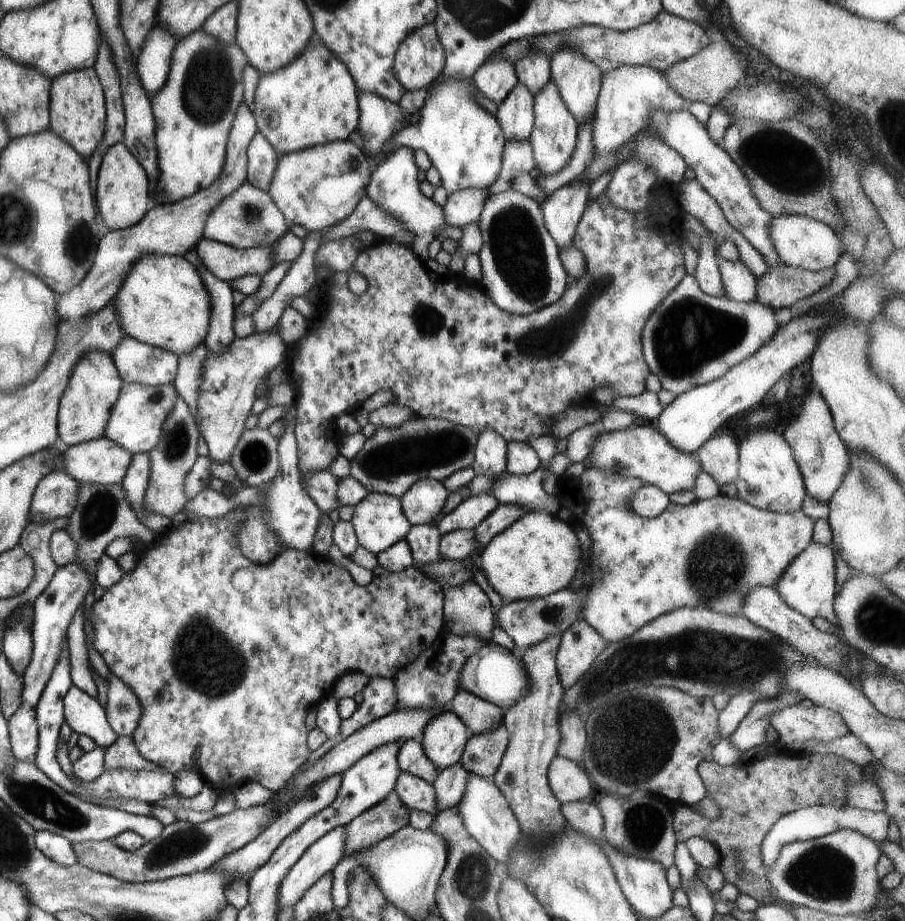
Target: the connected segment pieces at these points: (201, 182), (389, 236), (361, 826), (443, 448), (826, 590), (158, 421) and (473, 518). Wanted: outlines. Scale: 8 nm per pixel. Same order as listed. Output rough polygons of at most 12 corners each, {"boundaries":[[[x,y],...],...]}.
{"boundaries":[[[198,29],[151,99],[160,190],[222,174],[244,101],[238,44]],[[366,195],[320,245],[358,232],[406,246],[412,233]],[[392,790],[346,825],[344,856],[408,825],[408,806]],[[414,417],[378,427],[350,460],[367,492],[471,466],[477,430]],[[814,540],[774,590],[802,616],[833,626],[836,556]],[[124,383],[104,436],[132,455],[162,436],[178,392]],[[492,493],[476,494],[438,520],[446,534],[473,530],[499,500]]]}

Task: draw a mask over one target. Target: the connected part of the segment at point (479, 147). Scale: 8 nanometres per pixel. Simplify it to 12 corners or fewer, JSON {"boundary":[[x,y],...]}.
{"boundary":[[473,78],[435,79],[388,150],[422,149],[447,194],[502,172],[506,138]]}

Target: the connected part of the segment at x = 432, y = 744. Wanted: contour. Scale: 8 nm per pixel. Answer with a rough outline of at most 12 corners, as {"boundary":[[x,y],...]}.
{"boundary":[[447,707],[424,726],[424,752],[441,771],[473,732]]}

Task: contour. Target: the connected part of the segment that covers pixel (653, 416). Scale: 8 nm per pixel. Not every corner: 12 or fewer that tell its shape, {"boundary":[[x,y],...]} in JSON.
{"boundary":[[658,394],[614,397],[610,410],[626,410],[654,423],[664,412]]}

